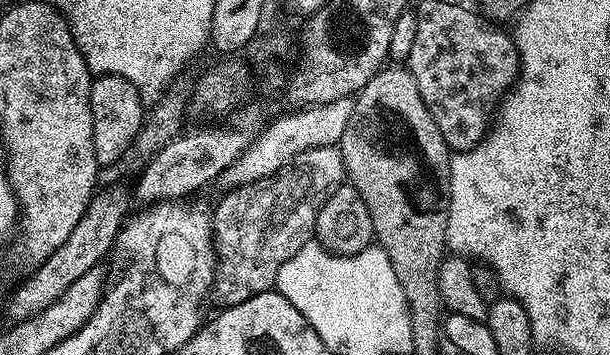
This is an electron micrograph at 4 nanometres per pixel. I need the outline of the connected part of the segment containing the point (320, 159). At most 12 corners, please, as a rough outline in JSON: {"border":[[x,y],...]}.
{"border":[[337,147],[299,153],[211,211],[234,307],[270,290],[346,182]]}

